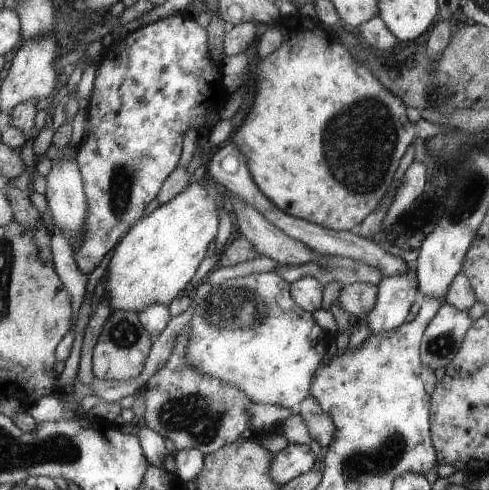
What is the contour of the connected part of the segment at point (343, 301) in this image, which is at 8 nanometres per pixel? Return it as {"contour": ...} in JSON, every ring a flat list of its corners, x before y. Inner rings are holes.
{"contour":[[350,283,342,286,338,298,342,308,349,312,351,318,368,314,374,310,378,287,370,283]]}

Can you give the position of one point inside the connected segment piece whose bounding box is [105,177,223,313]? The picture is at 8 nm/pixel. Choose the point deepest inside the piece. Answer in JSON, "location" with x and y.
{"location":[153,261]}

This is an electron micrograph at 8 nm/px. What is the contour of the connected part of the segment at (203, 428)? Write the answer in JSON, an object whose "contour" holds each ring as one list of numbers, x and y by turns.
{"contour":[[188,324,178,334,169,360,144,386,146,412,143,424,172,440,177,451,194,447,206,456,237,441,240,434,249,428,247,408,252,402,239,387,200,374,185,362,190,333]]}

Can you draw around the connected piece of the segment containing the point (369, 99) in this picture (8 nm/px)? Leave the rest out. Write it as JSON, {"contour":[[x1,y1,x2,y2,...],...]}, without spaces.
{"contour":[[299,11,292,16,280,16,274,27,277,27,283,36,281,46,272,54,258,60,259,77,256,85,258,88,253,104,244,121,238,122,228,140,244,152,254,182,279,209,282,209,286,214,307,220,312,224,319,224,327,229,349,231,356,224,360,224,378,206,380,198,388,191,388,186,390,186,392,178,394,178,394,172,398,170,400,158,404,156,404,152,408,150,412,140,420,136,429,140,433,136,455,133,458,130,447,125,439,126,433,124,423,118,413,123,408,118,407,104,387,88,368,66,358,62,342,43,336,41,335,34,331,33,330,28,327,29,327,26,323,24,323,21,314,20,312,17,305,16]]}

